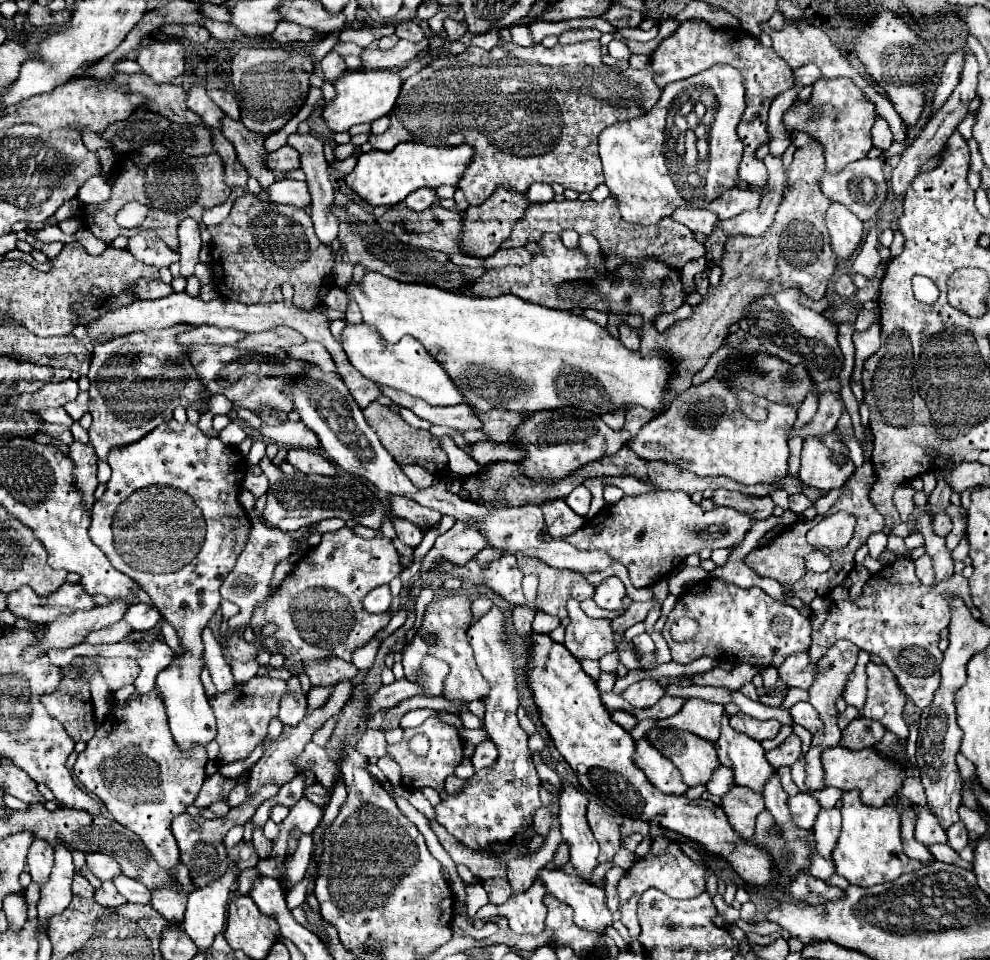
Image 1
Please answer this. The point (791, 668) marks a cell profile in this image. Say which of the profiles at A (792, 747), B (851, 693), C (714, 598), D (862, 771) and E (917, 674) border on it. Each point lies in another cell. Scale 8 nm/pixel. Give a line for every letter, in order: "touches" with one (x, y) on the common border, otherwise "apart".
A: apart
B: apart
C: touches (790, 655)
D: apart
E: touches (810, 657)

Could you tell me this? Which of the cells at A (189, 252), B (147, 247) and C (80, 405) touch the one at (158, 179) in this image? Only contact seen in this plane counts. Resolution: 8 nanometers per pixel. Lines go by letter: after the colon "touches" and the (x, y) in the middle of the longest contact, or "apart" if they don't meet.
A: touches (177, 226)
B: touches (159, 237)
C: apart

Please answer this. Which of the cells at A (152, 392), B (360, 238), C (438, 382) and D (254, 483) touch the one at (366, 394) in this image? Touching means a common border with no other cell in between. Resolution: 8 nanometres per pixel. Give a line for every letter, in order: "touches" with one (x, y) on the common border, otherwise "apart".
A: touches (143, 331)
B: apart
C: touches (355, 367)
D: apart

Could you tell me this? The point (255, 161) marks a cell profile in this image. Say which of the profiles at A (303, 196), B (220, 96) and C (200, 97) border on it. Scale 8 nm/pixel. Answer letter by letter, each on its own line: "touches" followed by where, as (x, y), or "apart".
A: touches (273, 183)
B: touches (230, 117)
C: touches (220, 120)

